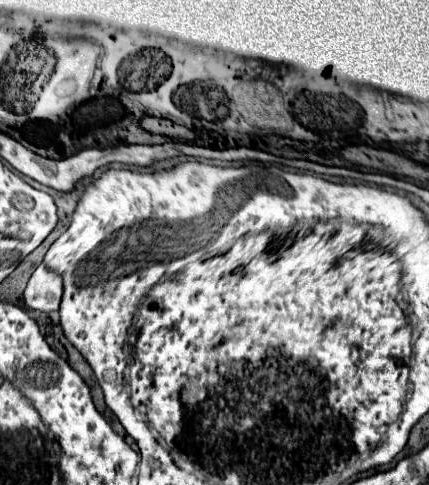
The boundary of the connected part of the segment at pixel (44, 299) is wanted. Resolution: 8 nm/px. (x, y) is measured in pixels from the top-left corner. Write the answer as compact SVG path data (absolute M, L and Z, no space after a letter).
M39 264L25 288L25 294L23 294L25 304L31 310L55 312L55 310L59 310L61 296L63 296L61 276L53 270L49 270L45 264Z

